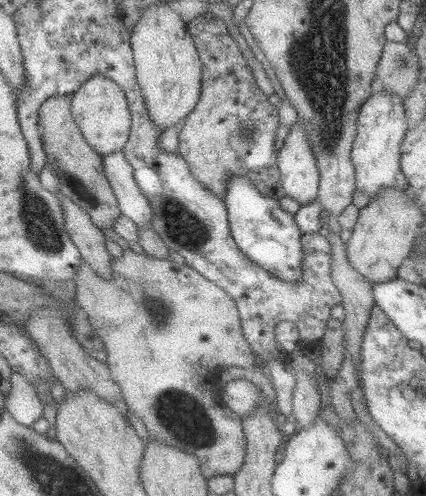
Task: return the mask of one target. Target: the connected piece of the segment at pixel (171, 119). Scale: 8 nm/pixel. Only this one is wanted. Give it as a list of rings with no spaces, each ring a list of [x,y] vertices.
[[[157,2],[141,8],[140,20],[131,33],[131,47],[135,58],[137,81],[142,89],[150,120],[160,128],[160,132],[184,126],[186,116],[198,106],[203,64],[187,24],[180,17],[177,2]]]

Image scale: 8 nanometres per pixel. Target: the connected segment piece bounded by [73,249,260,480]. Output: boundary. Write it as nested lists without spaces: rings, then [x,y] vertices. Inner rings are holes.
[[[132,249],[123,251],[124,254],[122,254],[121,258],[112,257],[111,275],[109,277],[101,277],[88,263],[83,261],[80,263],[77,273],[73,278],[77,286],[76,303],[86,311],[89,323],[94,327],[95,332],[103,340],[103,345],[108,350],[108,360],[105,360],[105,363],[110,369],[112,378],[121,389],[127,407],[136,416],[142,418],[142,422],[146,424],[146,428],[148,428],[148,432],[150,432],[152,438],[158,438],[163,443],[181,448],[187,453],[195,454],[198,457],[202,474],[206,480],[216,475],[234,475],[244,464],[247,449],[247,440],[241,421],[242,417],[231,409],[228,410],[228,407],[226,408],[226,405],[219,401],[217,390],[210,386],[209,381],[218,380],[213,375],[218,366],[241,366],[247,369],[260,365],[257,356],[253,353],[253,350],[244,338],[241,318],[239,317],[239,310],[237,309],[235,300],[224,289],[206,277],[203,277],[195,268],[188,266],[186,263],[180,264],[171,260],[152,258],[152,256],[147,256],[147,254],[138,254],[138,252],[134,252]]]

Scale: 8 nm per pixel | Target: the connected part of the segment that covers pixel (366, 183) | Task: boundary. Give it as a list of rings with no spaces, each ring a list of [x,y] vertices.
[[[375,89],[360,108],[357,136],[351,151],[358,191],[372,199],[390,187],[398,187],[407,192],[408,182],[401,170],[400,146],[409,128],[403,100],[387,93],[386,89]]]

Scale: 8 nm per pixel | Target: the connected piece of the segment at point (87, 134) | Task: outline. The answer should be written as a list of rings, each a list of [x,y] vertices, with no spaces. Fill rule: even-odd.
[[[96,75],[84,81],[74,92],[71,114],[80,128],[86,143],[100,156],[120,152],[126,146],[131,132],[131,112],[120,85],[104,75]]]

